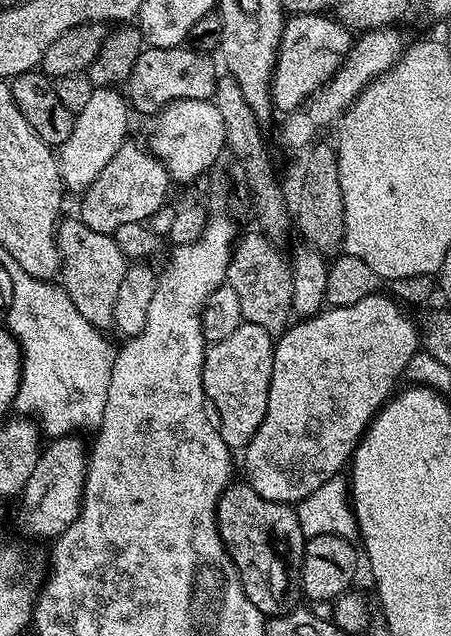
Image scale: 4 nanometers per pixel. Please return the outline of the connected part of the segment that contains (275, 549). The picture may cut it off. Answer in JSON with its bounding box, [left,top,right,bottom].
[217,482,305,617]

